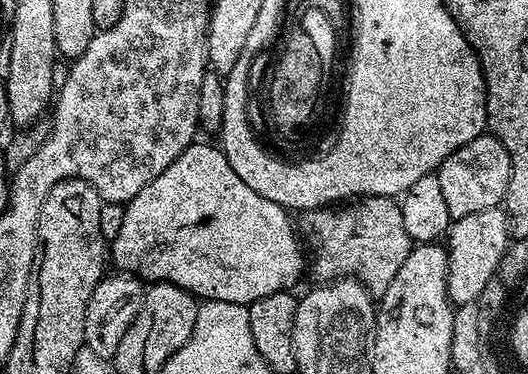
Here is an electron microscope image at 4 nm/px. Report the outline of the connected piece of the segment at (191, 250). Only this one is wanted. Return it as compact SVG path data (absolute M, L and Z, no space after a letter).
M194 140L162 174L155 176L155 180L151 180L151 184L147 184L147 188L143 188L143 192L139 192L139 196L135 196L124 207L125 215L121 218L121 227L118 228L117 235L114 238L112 235L111 238L111 258L112 261L114 258L121 265L118 267L122 271L135 274L146 283L170 282L189 291L198 300L234 302L240 306L248 306L249 303L259 300L263 296L271 296L289 288L289 285L305 270L305 254L301 251L300 244L297 243L297 234L293 231L292 220L285 218L289 217L286 211L278 208L274 202L264 201L257 194L253 194L251 188L247 188L243 184L243 180L239 180L239 176L235 176L235 170L231 168L220 145L208 146L207 143L201 141Z

